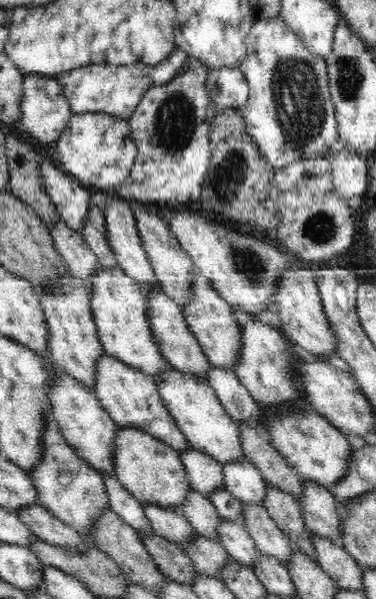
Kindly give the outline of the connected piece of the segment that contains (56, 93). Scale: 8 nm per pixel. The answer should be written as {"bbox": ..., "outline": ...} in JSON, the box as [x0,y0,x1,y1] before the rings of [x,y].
{"bbox":[19,74,73,143],"outline":[[[25,74],[19,119],[30,135],[38,139],[40,143],[52,143],[62,135],[73,114],[70,102],[63,94],[62,86],[58,83],[56,77],[50,78],[42,74]]]}

